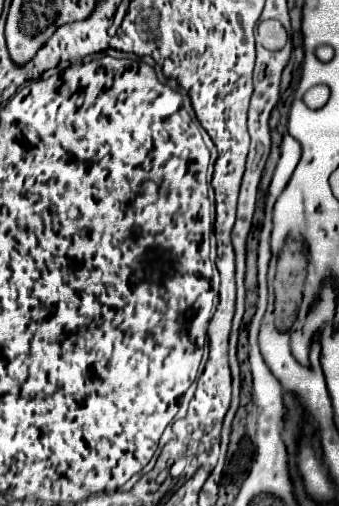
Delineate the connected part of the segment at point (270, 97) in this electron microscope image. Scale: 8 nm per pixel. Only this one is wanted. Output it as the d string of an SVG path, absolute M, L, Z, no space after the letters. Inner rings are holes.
M287 42L287 46L283 50L271 52L265 48L257 48L257 62L255 62L255 74L257 78L253 80L253 96L251 96L251 104L249 104L249 134L251 134L251 148L249 148L249 156L247 156L247 168L243 174L243 182L241 182L241 190L239 190L239 204L237 204L237 222L233 226L231 232L231 242L233 242L233 250L235 250L235 280L239 286L239 294L245 294L243 288L243 274L245 274L245 240L251 228L251 218L253 218L253 210L255 210L255 198L257 198L257 186L261 180L261 172L265 168L265 160L269 156L269 148L271 148L271 136L269 136L269 114L273 110L273 106L277 104L279 98L279 80L281 80L281 70L285 68L287 60L291 56L291 42Z

